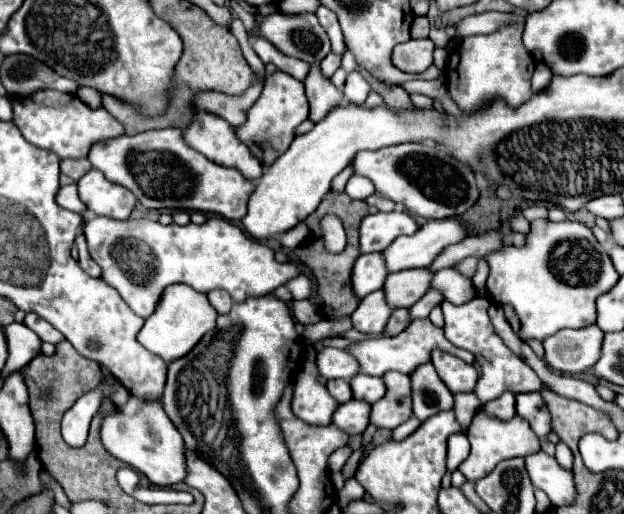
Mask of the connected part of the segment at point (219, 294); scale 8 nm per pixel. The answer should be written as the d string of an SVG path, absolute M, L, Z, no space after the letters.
M212 290L208 294L208 300L218 310L218 314L228 314L232 308L232 302L234 302L226 290Z

